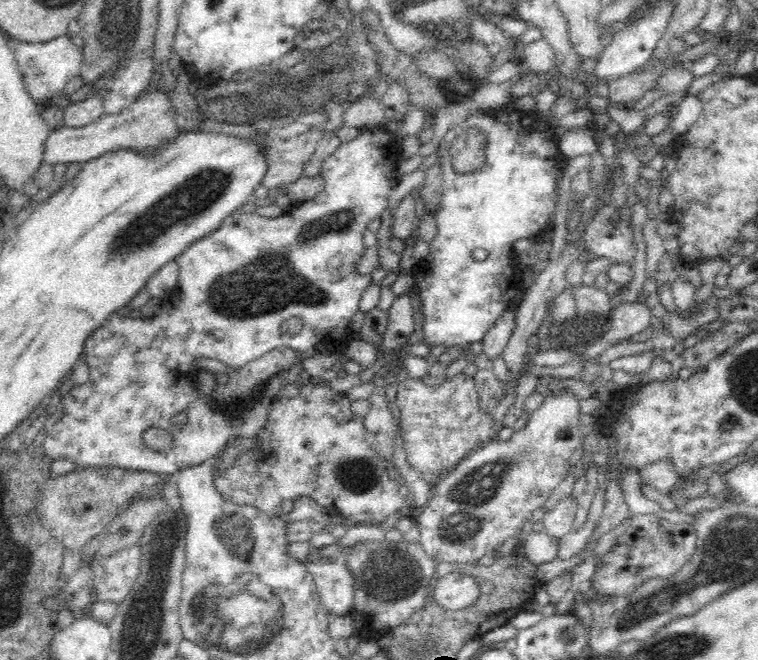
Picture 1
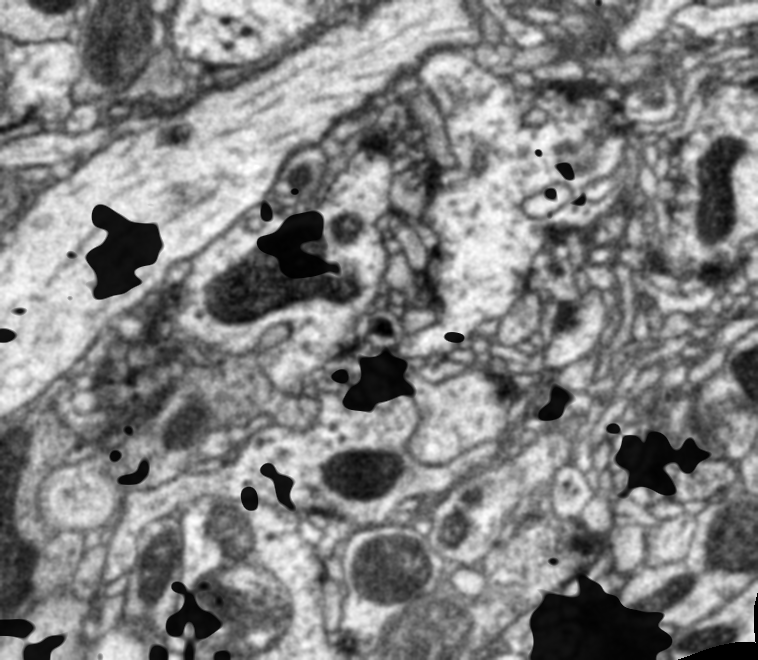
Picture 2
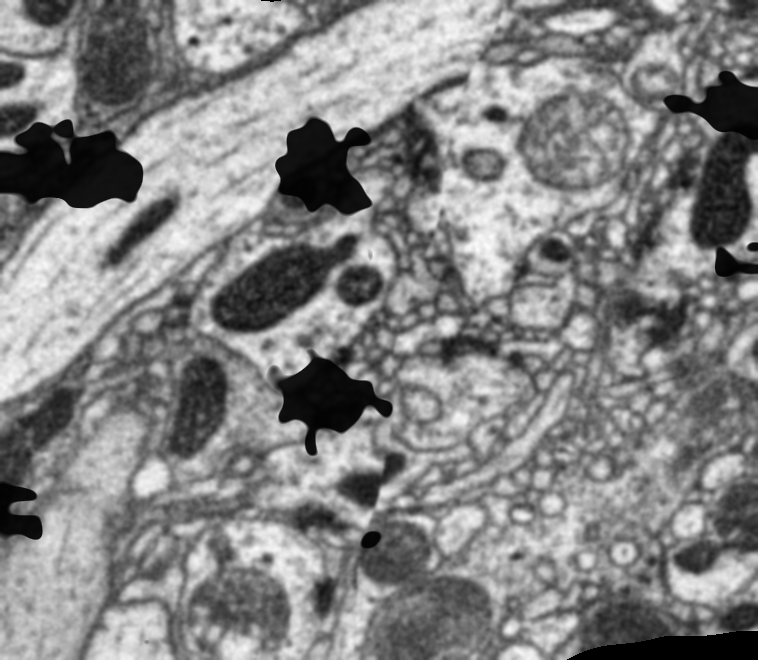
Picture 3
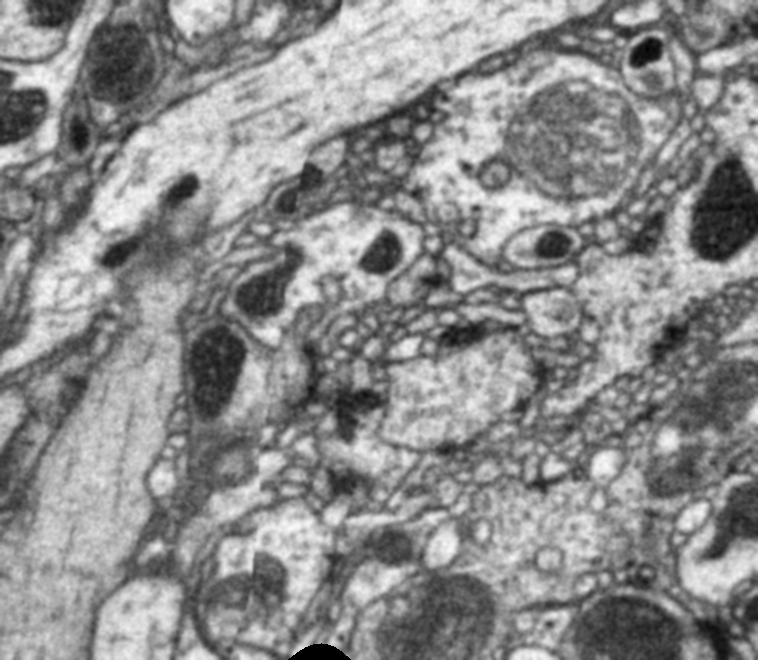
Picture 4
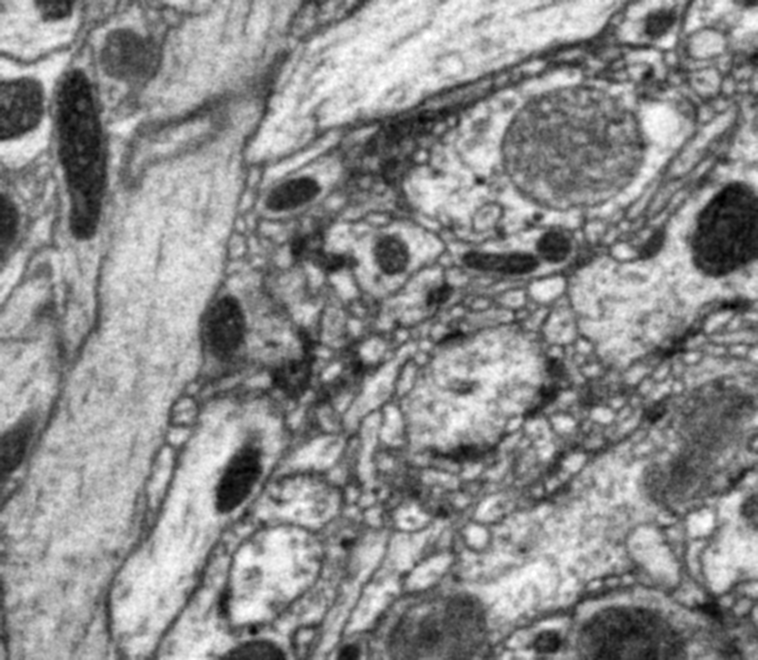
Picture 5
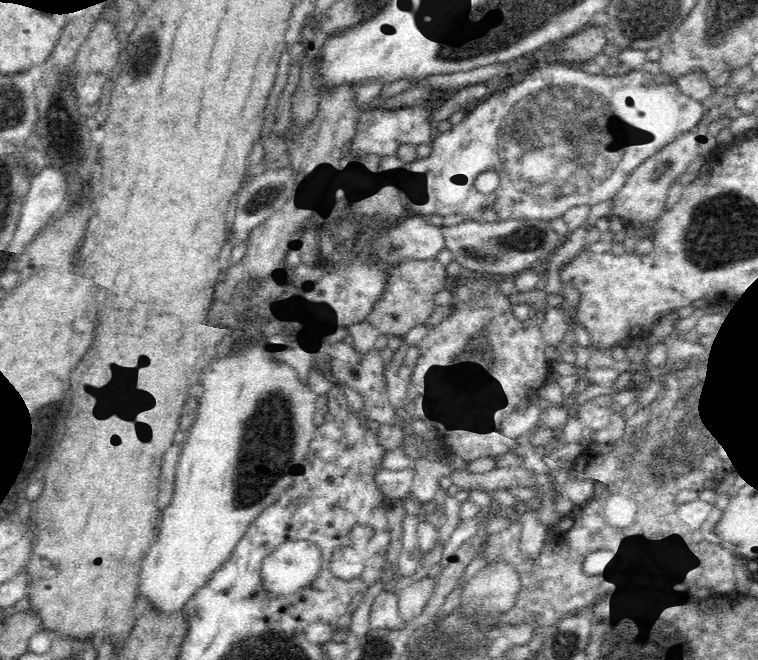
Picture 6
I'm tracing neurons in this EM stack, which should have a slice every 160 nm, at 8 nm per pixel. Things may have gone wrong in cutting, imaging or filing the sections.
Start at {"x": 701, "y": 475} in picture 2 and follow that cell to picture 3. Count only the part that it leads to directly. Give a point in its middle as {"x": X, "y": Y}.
{"x": 723, "y": 470}

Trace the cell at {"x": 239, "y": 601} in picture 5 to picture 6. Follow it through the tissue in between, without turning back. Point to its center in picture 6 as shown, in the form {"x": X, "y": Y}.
{"x": 292, "y": 567}

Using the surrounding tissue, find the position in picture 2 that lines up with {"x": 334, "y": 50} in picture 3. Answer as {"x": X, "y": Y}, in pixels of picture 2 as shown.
{"x": 337, "y": 39}

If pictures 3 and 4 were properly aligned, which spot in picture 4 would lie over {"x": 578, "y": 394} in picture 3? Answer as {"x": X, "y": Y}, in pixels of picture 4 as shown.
{"x": 577, "y": 394}

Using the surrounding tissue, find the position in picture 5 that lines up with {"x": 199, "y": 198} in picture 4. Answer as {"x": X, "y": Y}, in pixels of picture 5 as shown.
{"x": 201, "y": 187}

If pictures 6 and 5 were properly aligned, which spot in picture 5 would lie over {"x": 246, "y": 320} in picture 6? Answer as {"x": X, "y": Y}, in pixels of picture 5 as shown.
{"x": 258, "y": 325}

